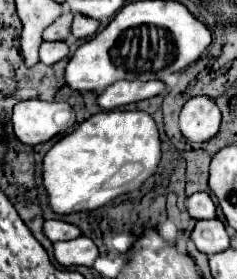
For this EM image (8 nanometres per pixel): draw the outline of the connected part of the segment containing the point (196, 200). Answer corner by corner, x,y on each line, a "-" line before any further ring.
197,192
187,198
187,212
195,220
205,220
205,218
215,218
215,204
209,194

